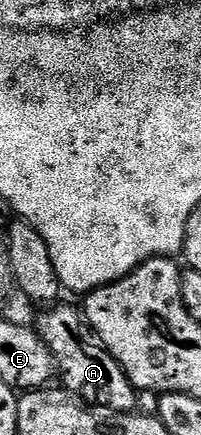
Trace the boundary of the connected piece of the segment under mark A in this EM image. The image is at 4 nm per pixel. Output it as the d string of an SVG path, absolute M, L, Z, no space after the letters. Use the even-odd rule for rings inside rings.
M61 304L43 311L46 313L36 323L36 331L54 355L54 363L60 373L60 380L62 376L61 383L65 391L96 408L109 408L111 412L135 411L136 389L130 385L116 358L112 358L112 354L108 354L106 347L94 336L85 315L79 309L77 312L72 305Z

